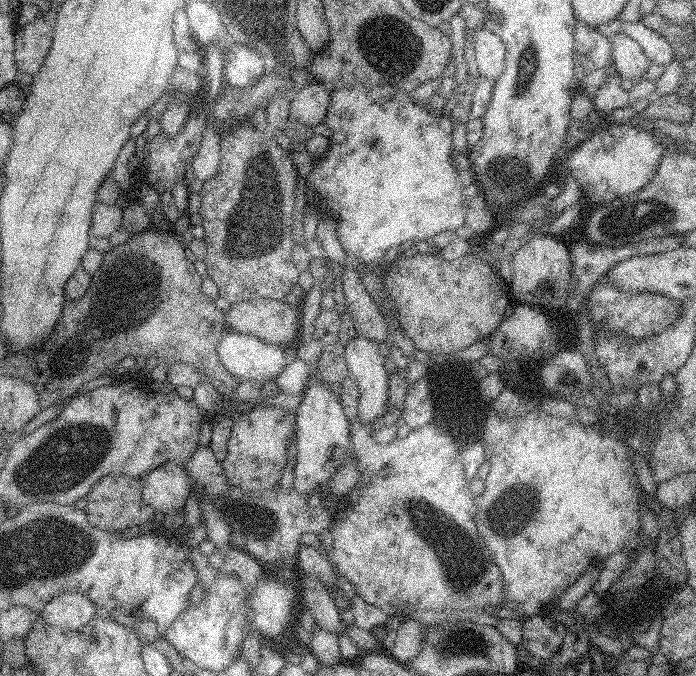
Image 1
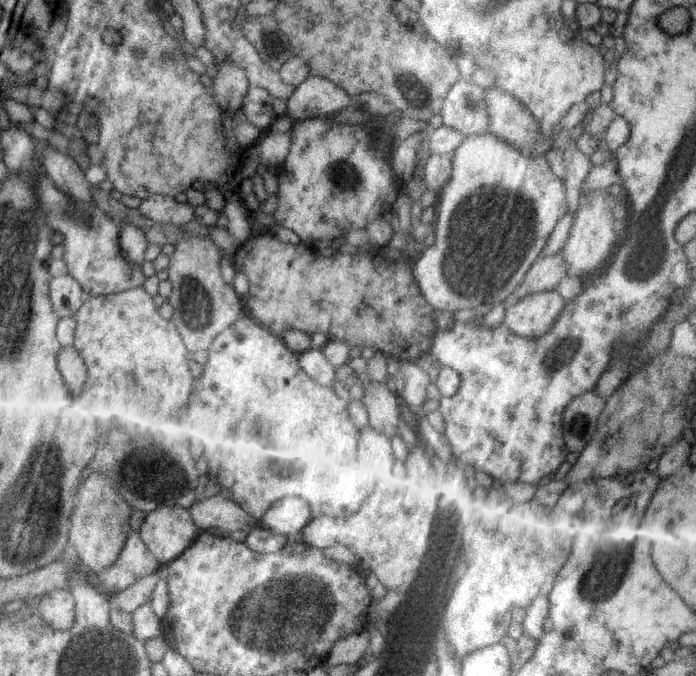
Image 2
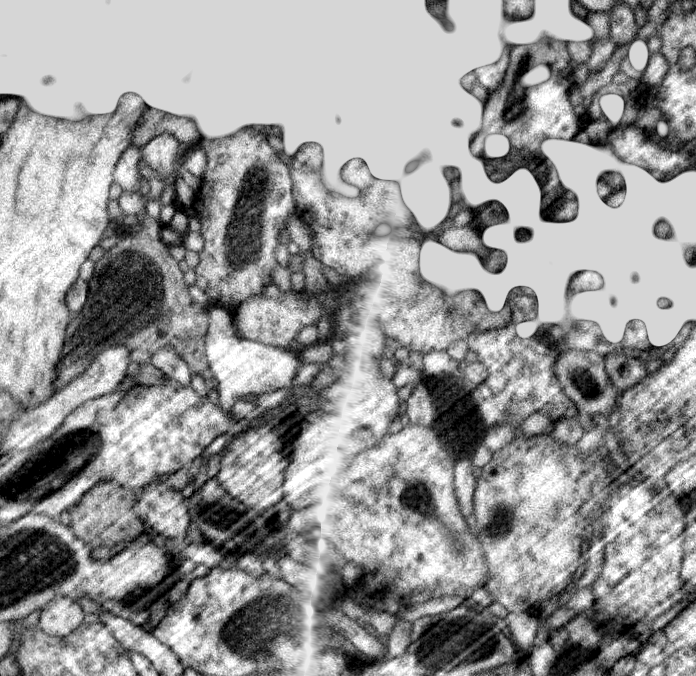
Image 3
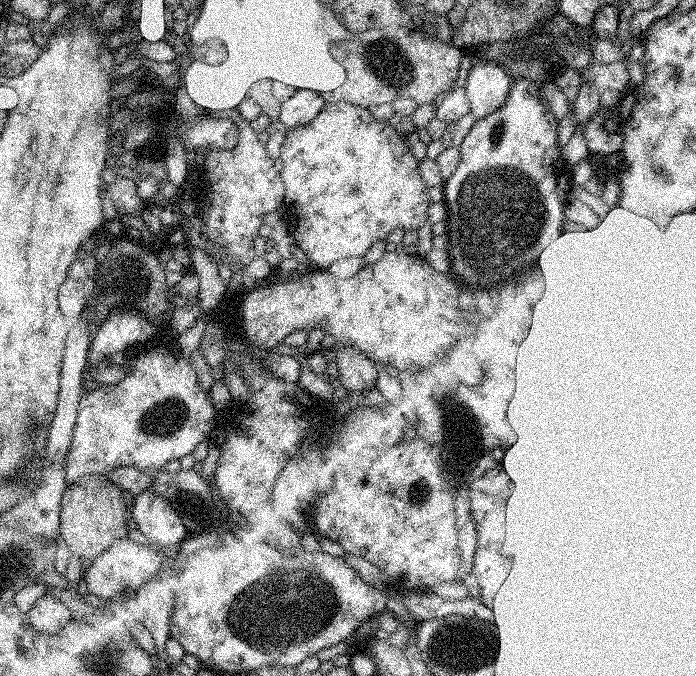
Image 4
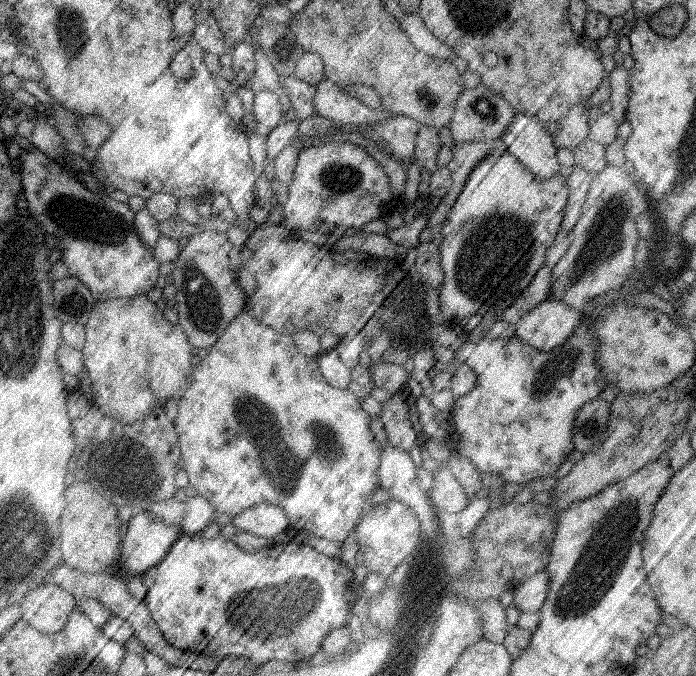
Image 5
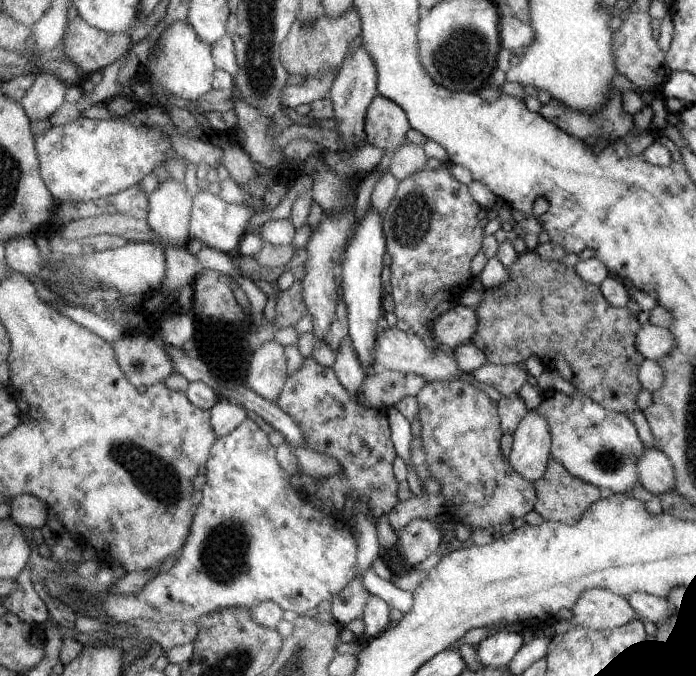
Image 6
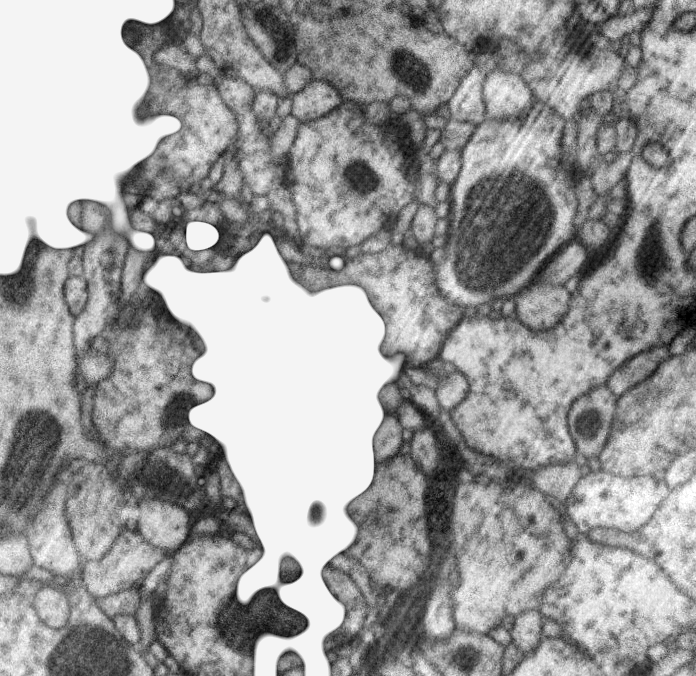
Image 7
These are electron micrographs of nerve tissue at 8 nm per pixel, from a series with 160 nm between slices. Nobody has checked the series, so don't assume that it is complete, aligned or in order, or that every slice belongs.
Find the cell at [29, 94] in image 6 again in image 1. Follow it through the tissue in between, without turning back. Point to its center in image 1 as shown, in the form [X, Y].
[630, 61]

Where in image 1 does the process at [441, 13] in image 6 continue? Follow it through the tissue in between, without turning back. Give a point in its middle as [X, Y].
[243, 65]

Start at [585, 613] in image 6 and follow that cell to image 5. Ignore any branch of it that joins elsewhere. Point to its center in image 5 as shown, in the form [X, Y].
[48, 608]

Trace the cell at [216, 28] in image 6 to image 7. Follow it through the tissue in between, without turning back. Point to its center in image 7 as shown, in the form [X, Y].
[506, 96]

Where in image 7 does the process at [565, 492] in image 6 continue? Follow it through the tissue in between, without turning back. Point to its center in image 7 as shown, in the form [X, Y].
[93, 503]

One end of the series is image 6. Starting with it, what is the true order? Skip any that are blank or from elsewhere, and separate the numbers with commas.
6, 1, 3, 4, 7, 2, 5

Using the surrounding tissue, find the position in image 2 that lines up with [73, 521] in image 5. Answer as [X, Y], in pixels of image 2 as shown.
[83, 523]

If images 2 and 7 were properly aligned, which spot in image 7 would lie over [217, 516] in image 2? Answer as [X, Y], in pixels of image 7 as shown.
[207, 514]

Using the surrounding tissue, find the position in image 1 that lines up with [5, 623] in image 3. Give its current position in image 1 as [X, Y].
[7, 614]

